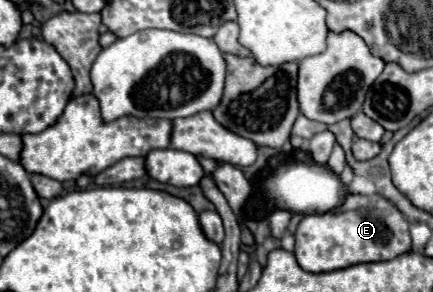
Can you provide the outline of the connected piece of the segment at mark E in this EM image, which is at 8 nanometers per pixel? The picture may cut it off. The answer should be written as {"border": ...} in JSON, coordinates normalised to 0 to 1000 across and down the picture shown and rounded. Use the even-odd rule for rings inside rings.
{"border":[[[804,661],[781,716],[702,736],[684,798],[679,873],[688,908],[716,935],[776,928],[827,901],[896,894],[947,860],[942,750],[882,668]]]}

